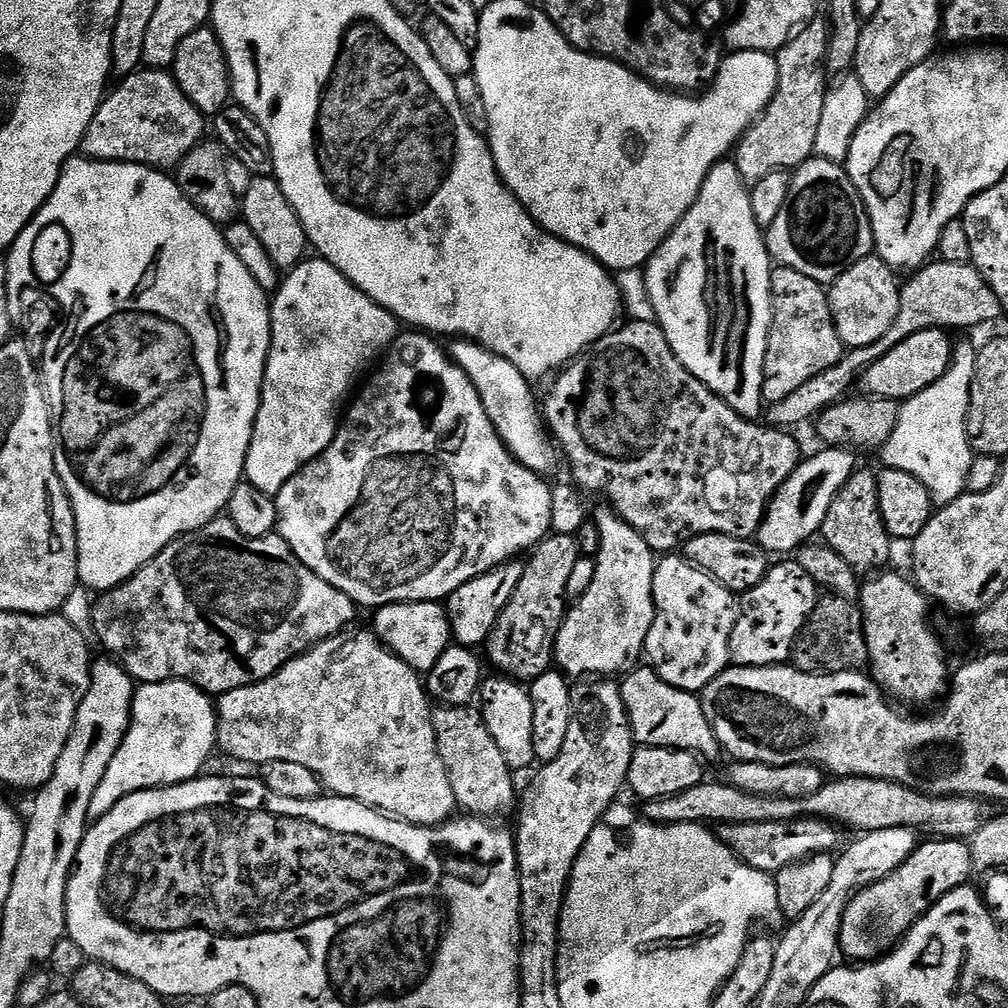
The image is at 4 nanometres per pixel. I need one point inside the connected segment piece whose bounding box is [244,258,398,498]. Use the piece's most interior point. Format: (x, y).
(325, 332)

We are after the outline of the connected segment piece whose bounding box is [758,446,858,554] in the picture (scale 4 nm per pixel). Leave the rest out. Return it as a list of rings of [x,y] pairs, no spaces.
[[[824,446],[819,450],[817,456],[801,459],[794,474],[790,474],[790,478],[786,478],[783,486],[772,495],[758,533],[758,543],[765,552],[792,554],[801,544],[809,543],[815,537],[812,535],[823,529],[826,510],[830,510],[830,502],[834,502],[838,490],[842,490],[844,483],[857,471],[857,457],[849,449]]]

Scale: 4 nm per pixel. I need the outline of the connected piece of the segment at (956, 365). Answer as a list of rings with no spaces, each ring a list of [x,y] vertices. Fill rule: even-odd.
[[[957,343],[953,347],[952,361],[946,374],[942,374],[942,378],[926,386],[926,390],[914,394],[900,404],[898,426],[894,426],[894,434],[890,434],[890,442],[886,442],[886,446],[882,449],[883,467],[906,470],[906,474],[914,474],[914,478],[918,478],[922,486],[926,486],[926,490],[932,495],[932,503],[936,506],[954,502],[964,495],[968,486],[968,475],[974,453],[966,434],[966,414],[970,406],[970,386],[974,378],[977,351],[975,343],[973,345]]]

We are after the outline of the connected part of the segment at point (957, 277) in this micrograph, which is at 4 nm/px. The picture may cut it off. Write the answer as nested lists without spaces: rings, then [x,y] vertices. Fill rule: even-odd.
[[[937,259],[935,262],[929,262],[923,268],[915,271],[910,280],[904,280],[900,285],[900,301],[898,302],[898,318],[894,318],[890,330],[886,330],[886,334],[882,334],[882,338],[878,338],[878,342],[874,342],[870,346],[862,346],[861,348],[848,348],[844,353],[844,357],[834,366],[830,366],[830,370],[822,370],[822,374],[818,374],[818,378],[810,378],[810,382],[805,382],[798,390],[794,390],[794,394],[789,394],[786,398],[782,398],[782,402],[777,404],[769,404],[766,408],[766,416],[768,412],[767,423],[773,428],[781,430],[796,430],[799,424],[815,421],[816,417],[824,412],[832,404],[836,404],[839,400],[845,399],[853,391],[852,383],[859,381],[874,362],[878,362],[878,358],[886,358],[886,354],[890,354],[890,350],[894,350],[894,346],[898,346],[898,342],[906,342],[906,338],[911,338],[913,334],[922,334],[922,330],[934,330],[942,328],[945,330],[953,330],[952,328],[980,328],[983,324],[992,324],[996,319],[1002,316],[998,296],[994,294],[994,290],[990,290],[990,286],[986,282],[986,278],[982,278],[982,274],[970,262],[959,264],[958,262],[946,262]]]

